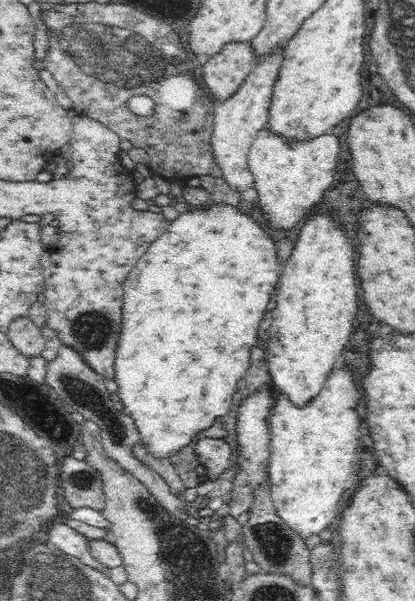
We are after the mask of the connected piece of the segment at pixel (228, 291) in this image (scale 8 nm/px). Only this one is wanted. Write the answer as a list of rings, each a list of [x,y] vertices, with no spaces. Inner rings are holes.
[[[213,202],[205,208],[195,208],[195,210],[185,210],[181,212],[175,220],[171,220],[166,227],[169,234],[173,236],[157,236],[153,240],[145,254],[135,262],[133,270],[125,278],[125,294],[123,294],[123,330],[121,330],[120,340],[116,351],[115,378],[119,385],[117,394],[124,405],[124,410],[134,420],[137,432],[140,434],[138,444],[156,460],[169,460],[173,452],[177,452],[188,440],[193,438],[193,443],[201,436],[201,430],[205,430],[210,424],[214,424],[219,417],[229,414],[231,398],[234,393],[235,382],[245,374],[245,368],[249,366],[249,352],[255,346],[257,340],[257,326],[267,310],[267,302],[271,300],[271,292],[275,290],[277,278],[281,274],[281,258],[277,254],[277,246],[273,238],[255,222],[253,216],[243,212],[241,208],[223,204],[223,202]]]

